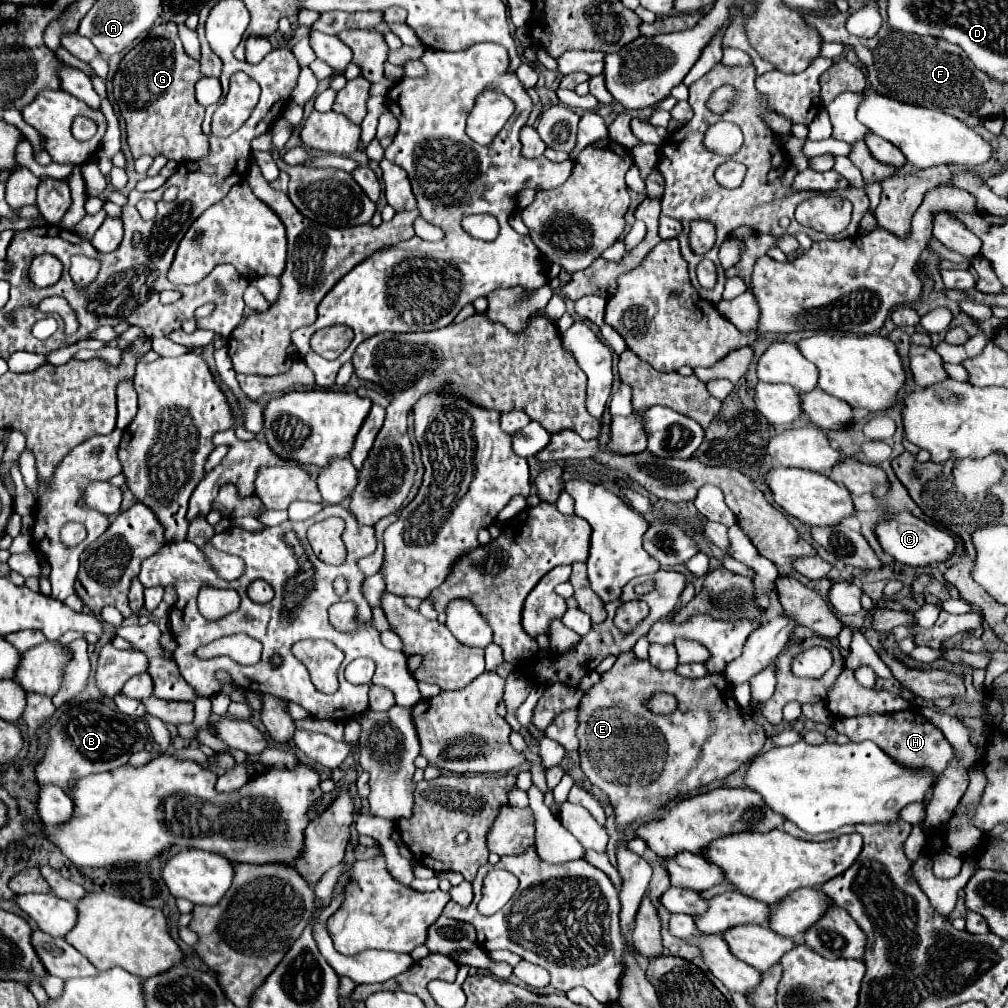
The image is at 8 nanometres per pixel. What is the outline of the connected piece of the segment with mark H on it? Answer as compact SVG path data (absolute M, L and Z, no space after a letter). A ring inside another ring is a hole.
M899 711L899 713L887 713L887 715L859 715L849 719L837 719L833 723L837 733L847 735L851 741L873 741L877 743L887 755L897 759L903 765L909 767L931 767L935 771L935 777L943 773L947 763L953 757L951 745L943 737L943 733L933 727L919 711Z

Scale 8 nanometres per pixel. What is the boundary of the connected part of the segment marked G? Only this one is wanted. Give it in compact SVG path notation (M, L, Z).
M177 23L155 25L147 39L133 47L121 61L113 79L113 95L127 121L127 137L133 159L141 155L165 155L177 163L203 159L209 151L207 137L201 131L205 109L195 99L195 83L203 77L199 61L183 51L177 35Z

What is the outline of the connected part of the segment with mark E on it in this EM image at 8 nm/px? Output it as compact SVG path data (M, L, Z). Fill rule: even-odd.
M623 653L623 655L619 655L617 661L615 661L615 665L613 665L607 673L601 675L601 681L595 683L595 685L583 695L583 699L581 699L581 703L579 703L579 727L577 727L577 737L579 737L579 761L581 761L581 769L583 769L583 773L587 775L587 779L589 779L593 785L597 785L597 787L609 797L609 803L611 803L613 809L615 809L615 823L617 823L617 831L619 831L619 833L625 833L625 831L629 831L629 829L635 829L635 827L637 827L639 823L643 823L645 819L651 819L661 807L665 807L665 803L669 803L669 801L673 801L673 799L677 799L677 797L681 797L681 795L685 795L685 793L689 793L689 791L695 791L695 789L703 787L703 785L707 785L707 783L711 783L711 781L725 779L727 775L731 775L733 771L737 771L743 763L755 759L755 757L761 753L761 749L763 749L763 745L765 745L765 739L767 739L763 727L759 727L753 719L745 719L745 717L743 717L743 713L741 713L741 709L739 709L739 705L737 705L737 701L735 701L735 697L733 697L733 687L727 683L727 679L725 679L723 675L717 675L717 673L715 673L715 675L705 675L705 677L701 677L701 679L683 679L683 677L679 677L675 671L659 671L659 669L651 667L649 661L639 661L633 653ZM659 691L661 691L661 693L671 693L671 695L677 699L677 709L671 711L671 715L655 715L655 713L651 713L651 711L647 709L647 705L645 705L647 699L649 699L653 693L659 693Z

